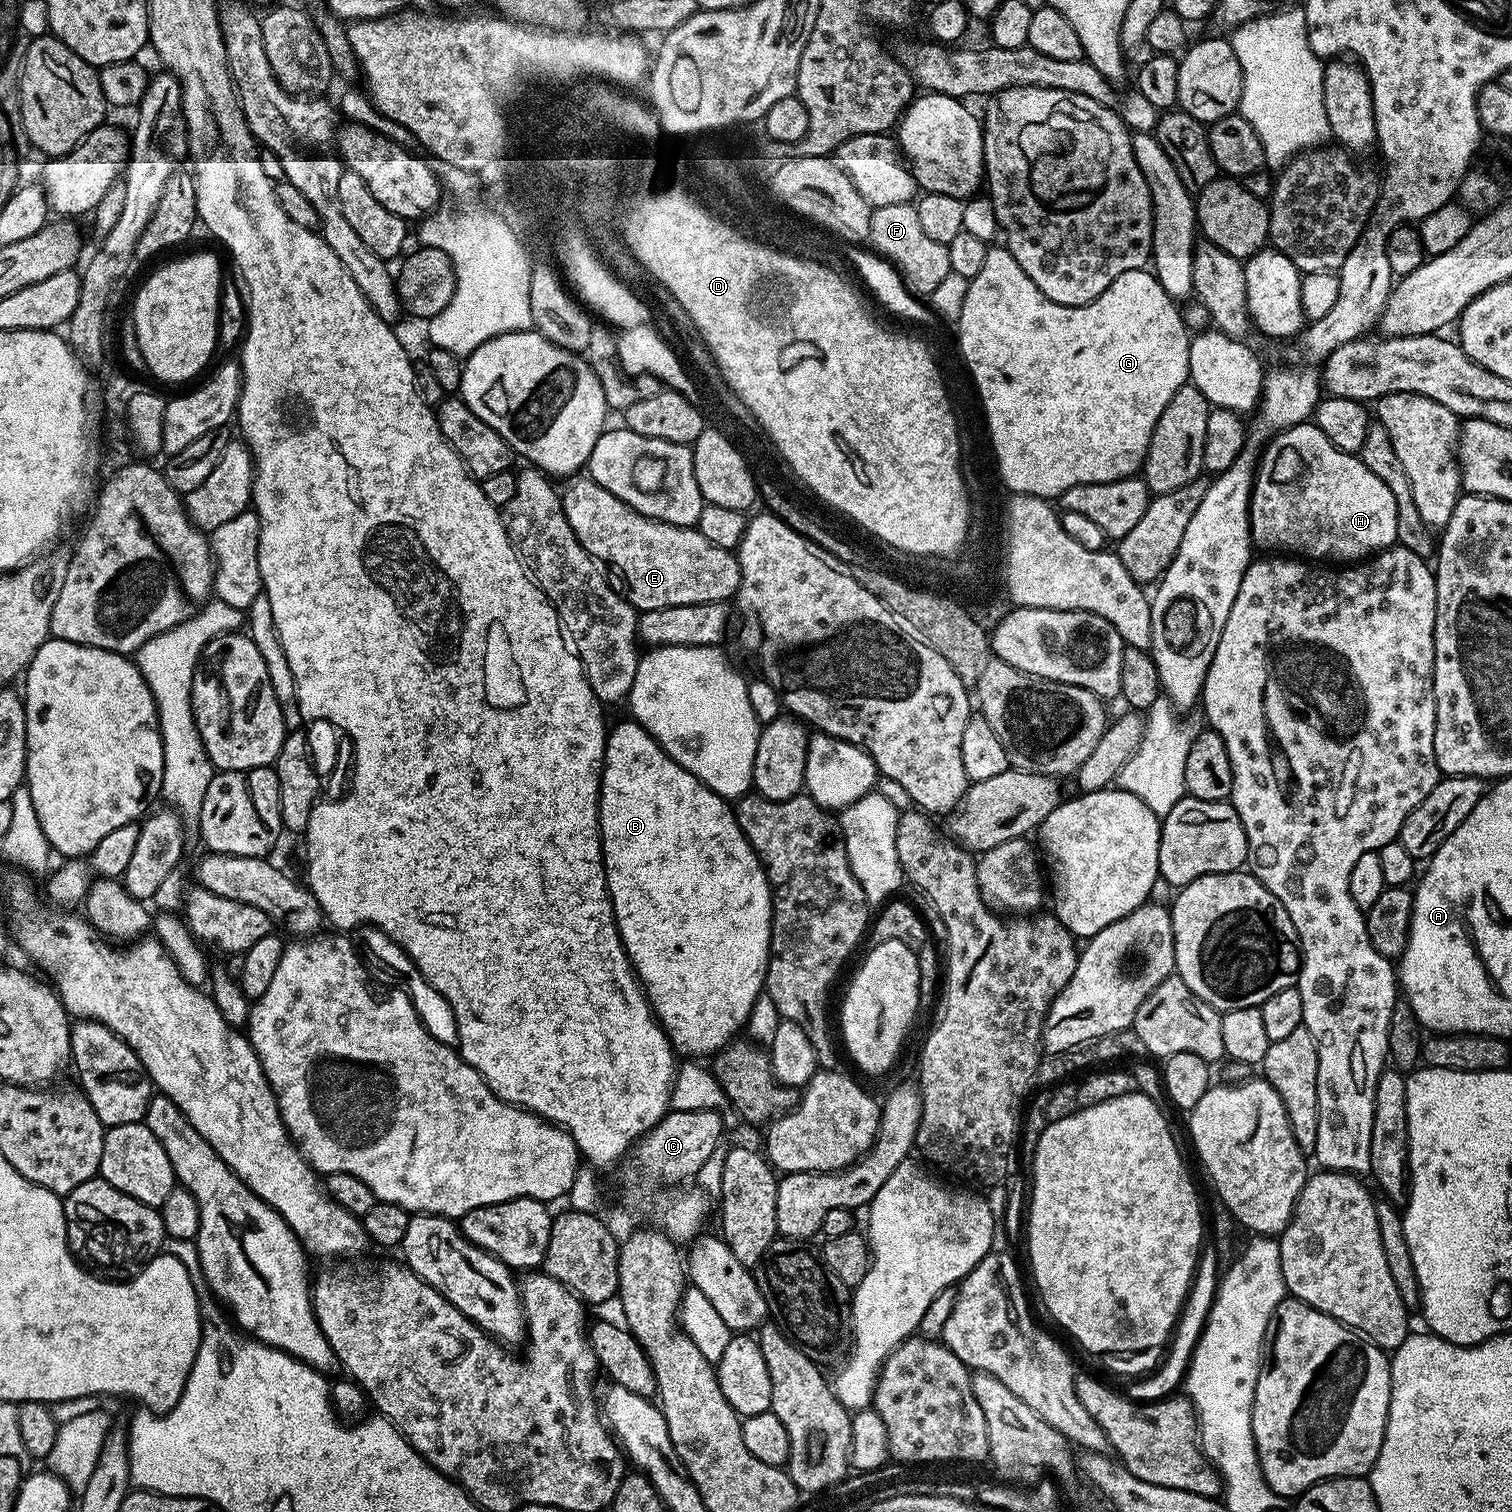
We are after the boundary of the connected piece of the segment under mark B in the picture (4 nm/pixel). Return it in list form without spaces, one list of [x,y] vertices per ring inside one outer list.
[[[625,718],[613,728],[611,725],[604,742],[604,769],[600,775],[600,849],[604,852],[604,877],[608,883],[608,896],[612,900],[612,912],[616,915],[616,929],[656,1019],[681,1057],[711,1057],[741,1035],[748,1023],[750,1010],[764,992],[764,975],[768,969],[772,941],[772,887],[768,885],[758,854],[750,846],[746,834],[742,834],[729,801],[694,778],[690,770],[678,766],[678,762],[664,753],[660,743],[631,718]]]

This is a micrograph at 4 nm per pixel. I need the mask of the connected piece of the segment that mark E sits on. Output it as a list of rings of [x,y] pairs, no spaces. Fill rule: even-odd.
[[[577,474],[565,484],[568,485],[562,488],[560,502],[564,507],[566,522],[570,522],[570,530],[574,530],[578,542],[582,542],[596,563],[606,569],[612,588],[637,613],[690,603],[728,602],[735,597],[740,585],[740,564],[729,549],[714,546],[714,542],[706,542],[706,538],[702,538],[695,528],[674,526],[638,514],[638,510],[622,502],[622,498],[614,498],[610,490],[598,486],[598,482],[594,482],[587,474]]]

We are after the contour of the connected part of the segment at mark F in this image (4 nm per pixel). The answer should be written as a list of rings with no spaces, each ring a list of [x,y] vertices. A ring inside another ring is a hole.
[[[915,203],[878,206],[870,214],[867,243],[871,251],[883,257],[900,273],[901,280],[915,297],[930,298],[934,290],[952,273],[948,246],[934,242],[925,234]]]

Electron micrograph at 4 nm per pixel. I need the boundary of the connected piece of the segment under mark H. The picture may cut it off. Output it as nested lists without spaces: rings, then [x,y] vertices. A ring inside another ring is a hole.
[[[1305,422],[1288,428],[1285,432],[1278,432],[1268,441],[1260,458],[1260,467],[1256,470],[1256,480],[1252,483],[1252,542],[1257,549],[1273,548],[1271,551],[1276,554],[1295,554],[1300,558],[1307,558],[1312,562],[1356,562],[1361,558],[1371,557],[1373,554],[1383,552],[1397,543],[1396,531],[1398,530],[1398,510],[1394,494],[1390,494],[1390,486],[1378,478],[1360,460],[1359,455],[1351,452],[1344,452],[1335,448],[1322,434],[1322,430],[1316,427],[1315,423]]]

